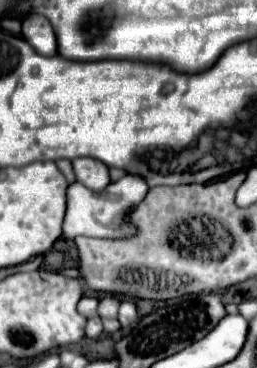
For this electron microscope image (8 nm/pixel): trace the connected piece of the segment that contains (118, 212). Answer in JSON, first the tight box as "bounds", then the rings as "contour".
{"bounds":[63,173,149,240],"contour":[[[128,173],[117,182],[111,182],[107,188],[108,198],[103,198],[101,192],[93,192],[79,182],[69,186],[63,236],[67,236],[67,238],[91,236],[91,238],[117,238],[117,240],[121,240],[121,238],[131,238],[133,234],[137,234],[131,218],[127,218],[127,216],[145,198],[149,191],[147,183],[141,176]]]}

